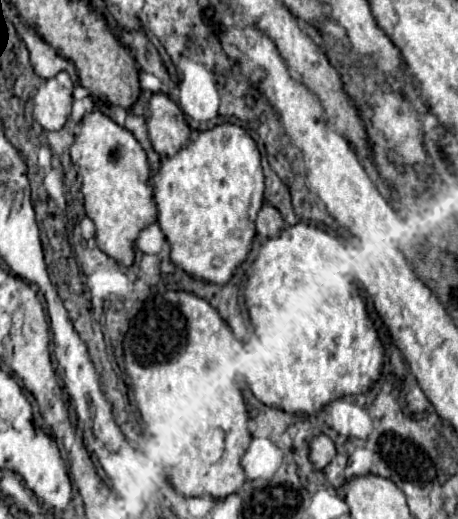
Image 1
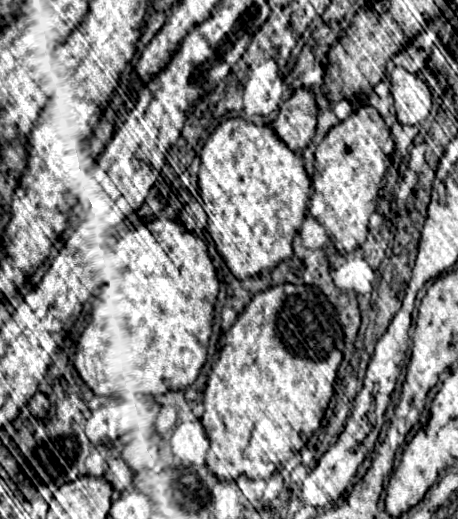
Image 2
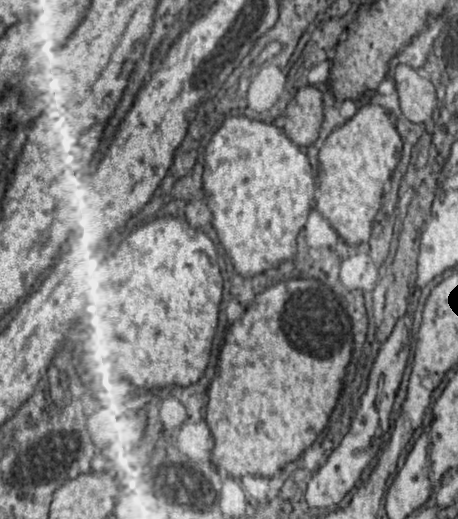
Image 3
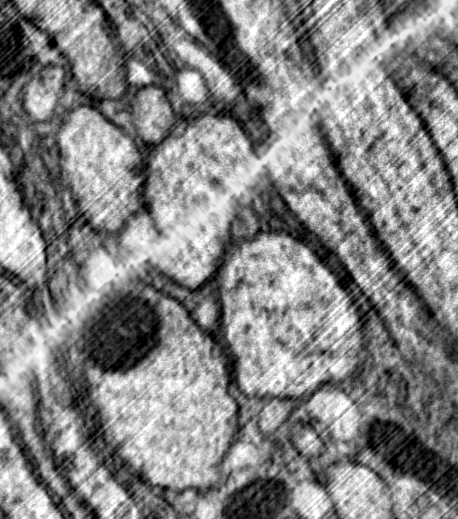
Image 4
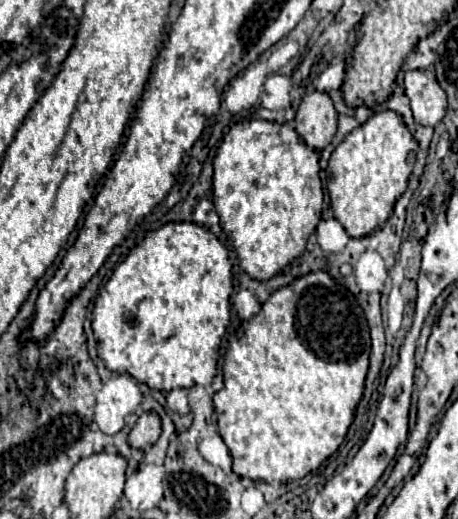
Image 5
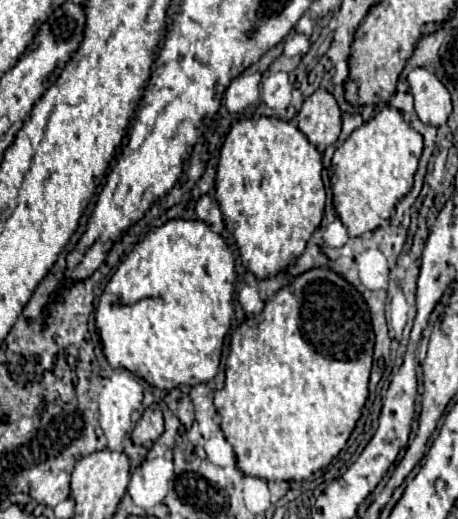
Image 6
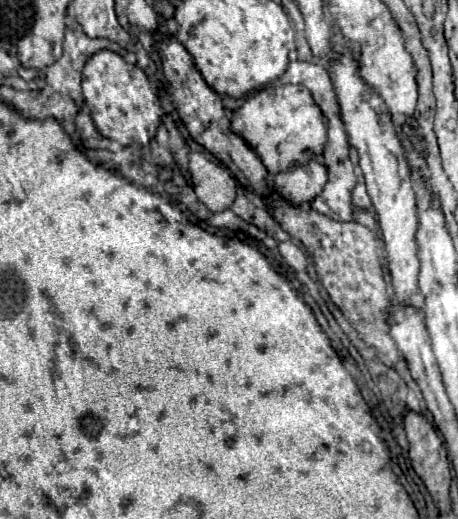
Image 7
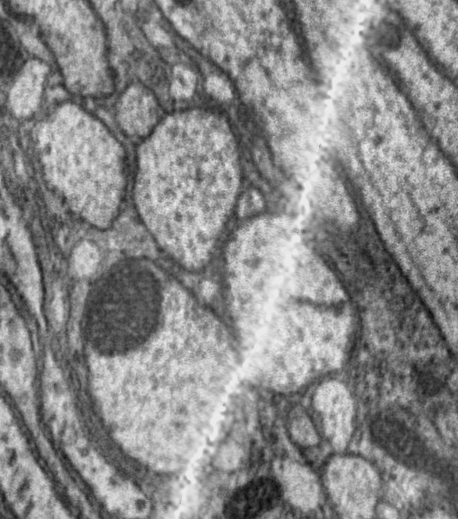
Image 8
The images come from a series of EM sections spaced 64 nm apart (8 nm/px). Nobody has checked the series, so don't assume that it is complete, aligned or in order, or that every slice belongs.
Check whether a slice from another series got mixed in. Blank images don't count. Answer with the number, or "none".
7

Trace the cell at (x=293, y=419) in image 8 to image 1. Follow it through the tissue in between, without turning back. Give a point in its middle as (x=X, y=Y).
(x=323, y=450)

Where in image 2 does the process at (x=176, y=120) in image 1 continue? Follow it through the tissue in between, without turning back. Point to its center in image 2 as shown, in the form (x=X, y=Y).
(x=296, y=121)

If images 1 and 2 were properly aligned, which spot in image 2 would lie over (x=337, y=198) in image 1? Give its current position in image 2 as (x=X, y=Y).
(x=123, y=194)

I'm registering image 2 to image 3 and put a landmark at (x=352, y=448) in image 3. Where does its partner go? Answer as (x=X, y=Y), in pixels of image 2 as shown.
(x=350, y=449)

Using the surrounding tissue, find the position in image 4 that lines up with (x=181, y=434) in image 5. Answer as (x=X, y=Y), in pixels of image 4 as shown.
(x=268, y=441)

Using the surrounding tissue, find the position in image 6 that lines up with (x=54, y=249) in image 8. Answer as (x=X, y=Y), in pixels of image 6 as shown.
(x=405, y=256)

